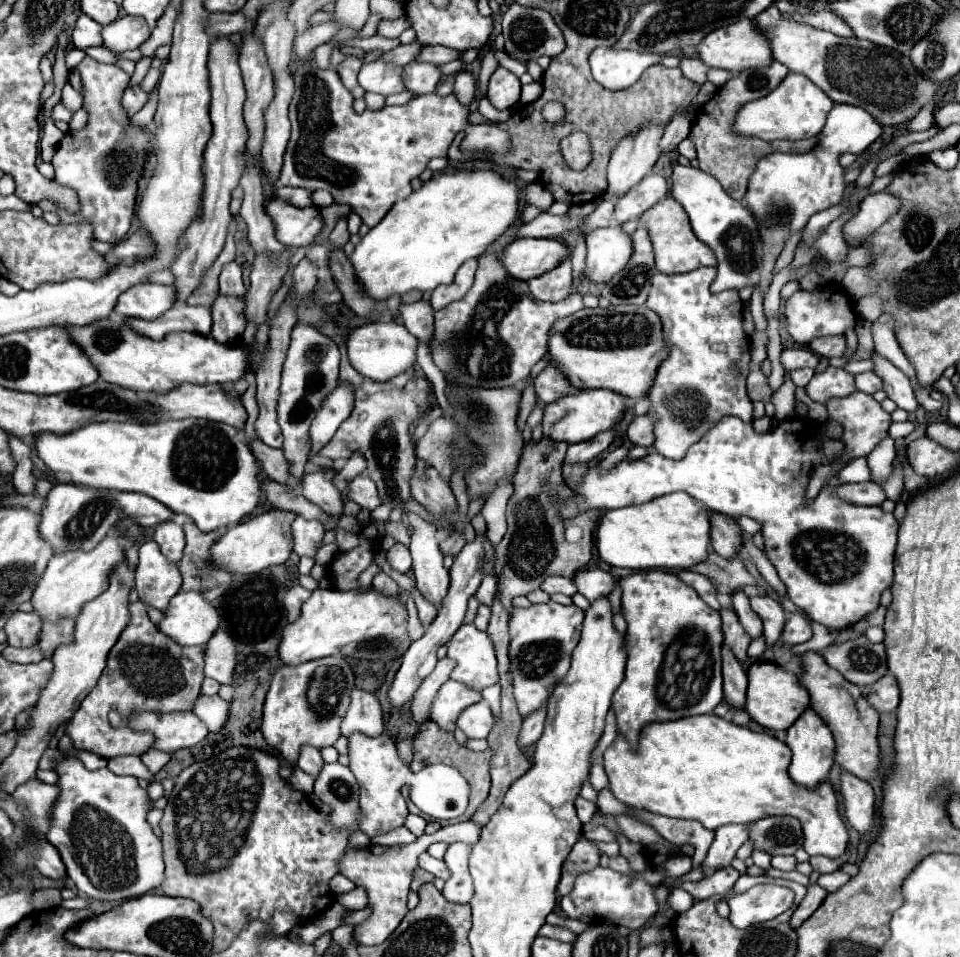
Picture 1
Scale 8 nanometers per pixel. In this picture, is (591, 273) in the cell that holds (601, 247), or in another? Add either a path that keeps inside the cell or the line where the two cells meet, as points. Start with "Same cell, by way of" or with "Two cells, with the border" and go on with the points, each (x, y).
Same cell, by way of (596, 272)

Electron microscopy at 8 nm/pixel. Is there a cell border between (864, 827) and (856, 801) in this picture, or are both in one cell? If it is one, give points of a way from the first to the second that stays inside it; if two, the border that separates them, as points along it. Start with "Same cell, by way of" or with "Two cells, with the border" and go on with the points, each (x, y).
Same cell, by way of (855, 814)

